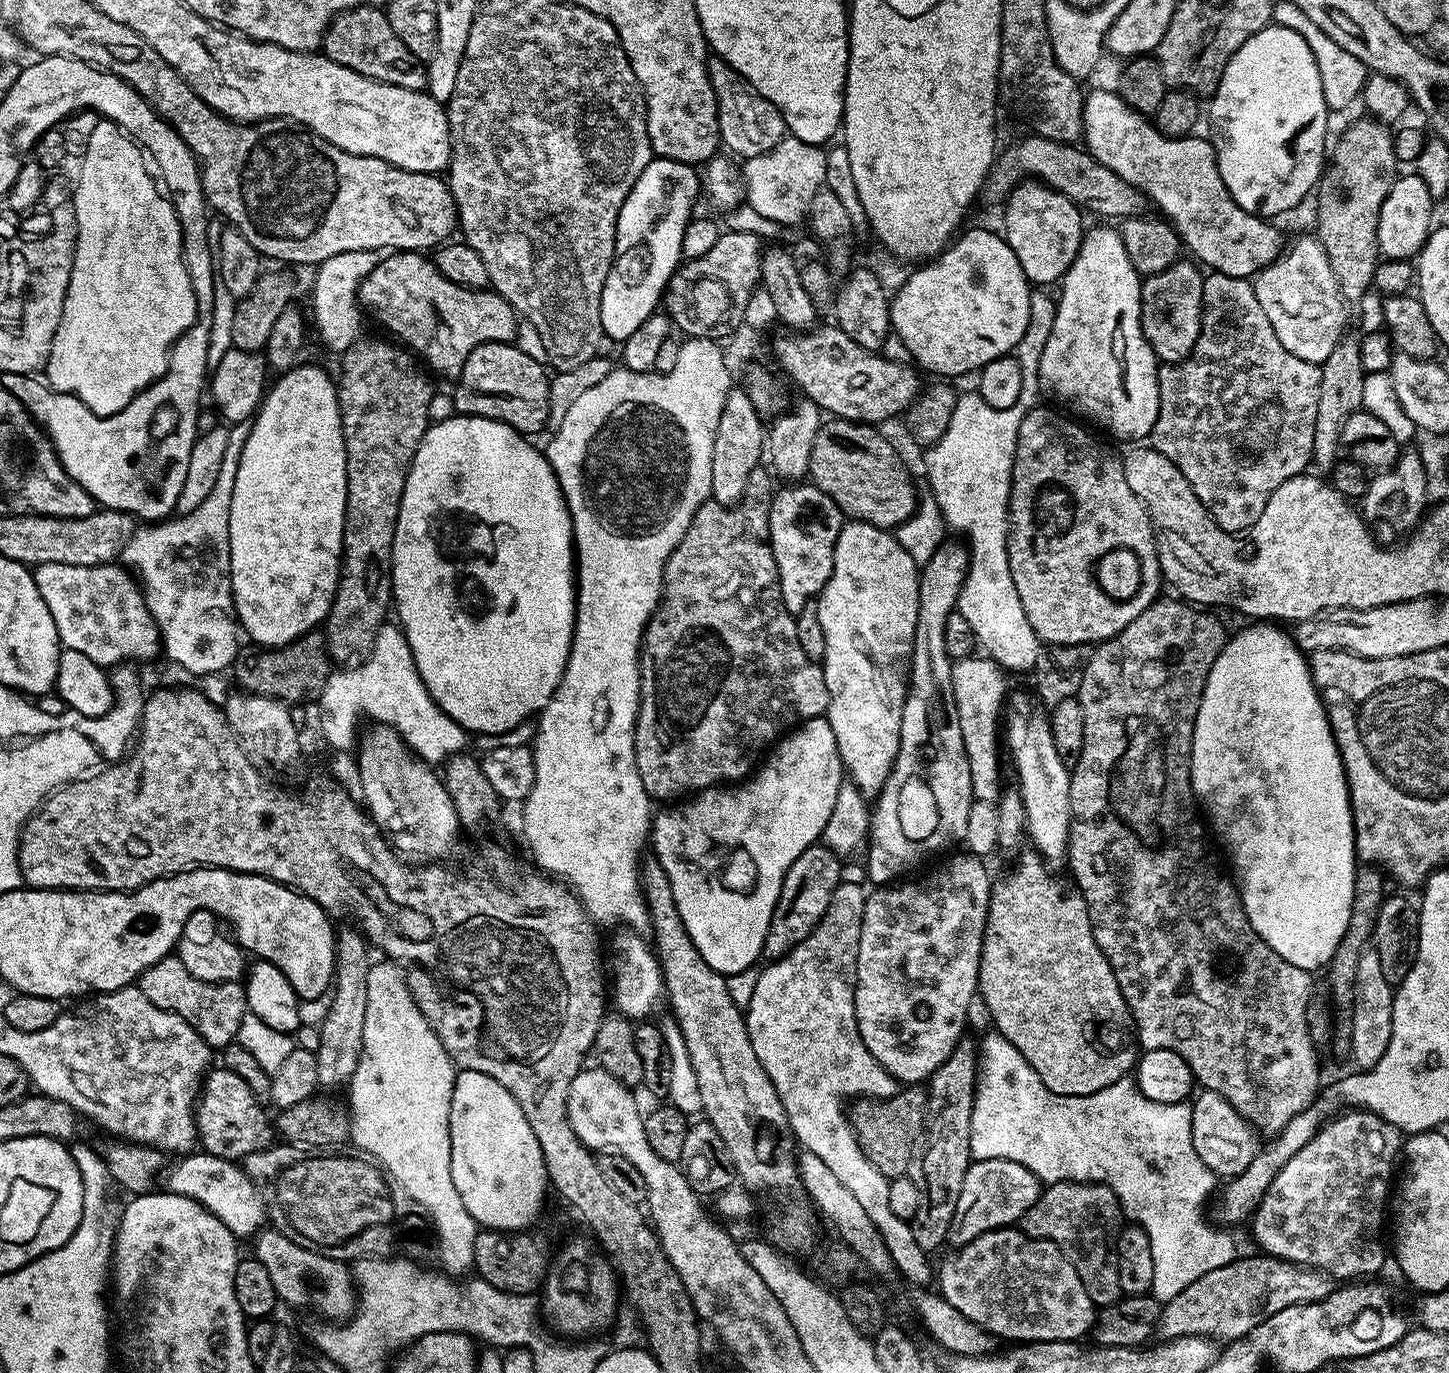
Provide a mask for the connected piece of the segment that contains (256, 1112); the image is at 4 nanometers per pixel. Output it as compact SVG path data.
M223 1066L217 1068L205 1075L194 1110L197 1139L207 1154L238 1162L269 1147L274 1140L274 1128L246 1082Z

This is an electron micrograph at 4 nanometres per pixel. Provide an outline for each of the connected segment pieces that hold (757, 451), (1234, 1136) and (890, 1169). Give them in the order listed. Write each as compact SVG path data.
M733 395L732 401L726 406L726 418L718 434L718 454L714 454L714 500L721 507L734 510L743 504L754 469L765 463L766 432L764 436L760 421L761 417L747 395Z
M1201 1091L1192 1105L1192 1137L1194 1138L1194 1150L1206 1166L1216 1173L1217 1177L1233 1178L1246 1170L1247 1164L1254 1158L1258 1147L1258 1136L1251 1124L1222 1098L1217 1092Z
M912 1086L907 1090L897 1091L895 1096L887 1098L860 1098L850 1108L850 1123L852 1132L856 1136L862 1154L866 1154L869 1162L879 1170L888 1181L898 1179L899 1176L909 1175L914 1164L914 1145L917 1143L918 1134L923 1133L924 1117L926 1115L926 1092L923 1087Z

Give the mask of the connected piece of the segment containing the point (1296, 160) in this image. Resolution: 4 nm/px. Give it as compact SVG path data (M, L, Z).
M1261 19L1253 28L1246 30L1246 34L1242 34L1242 38L1238 38L1234 50L1230 50L1230 58L1226 58L1226 66L1222 66L1220 81L1214 93L1215 100L1214 124L1217 129L1220 127L1220 133L1217 131L1214 136L1216 157L1222 166L1222 174L1226 174L1226 182L1230 182L1230 190L1234 190L1238 199L1250 210L1261 212L1267 216L1291 213L1290 210L1295 204L1302 203L1307 196L1309 199L1313 195L1316 183L1320 181L1320 175L1324 169L1326 145L1330 139L1330 131L1328 132L1330 109L1322 98L1322 90L1318 86L1318 74L1314 72L1314 62L1310 56L1310 50L1297 32L1282 21L1265 19Z

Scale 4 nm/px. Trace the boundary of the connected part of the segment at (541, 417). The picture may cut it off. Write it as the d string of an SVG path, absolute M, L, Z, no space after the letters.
M499 340L484 341L471 351L466 365L457 377L458 384L454 392L453 409L460 413L492 415L506 419L521 431L538 434L550 420L551 415L551 379L545 365L528 356L515 344Z

